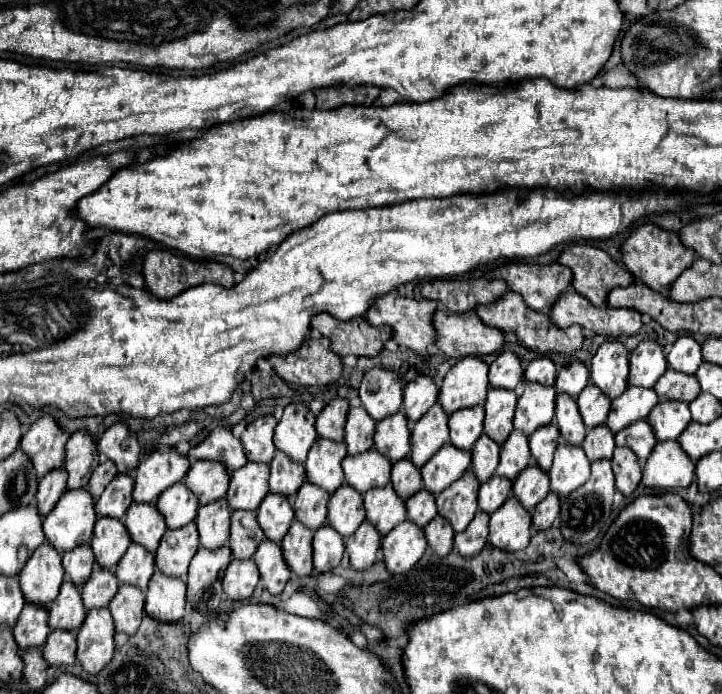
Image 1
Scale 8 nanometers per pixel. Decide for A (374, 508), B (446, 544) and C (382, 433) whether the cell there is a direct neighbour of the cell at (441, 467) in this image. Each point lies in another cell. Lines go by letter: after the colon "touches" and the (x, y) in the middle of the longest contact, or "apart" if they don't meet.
A: apart
B: apart
C: apart

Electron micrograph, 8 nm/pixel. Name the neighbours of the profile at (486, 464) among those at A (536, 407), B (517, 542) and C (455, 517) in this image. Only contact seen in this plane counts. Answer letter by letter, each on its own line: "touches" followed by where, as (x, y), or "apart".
A: apart
B: apart
C: touches (474, 474)

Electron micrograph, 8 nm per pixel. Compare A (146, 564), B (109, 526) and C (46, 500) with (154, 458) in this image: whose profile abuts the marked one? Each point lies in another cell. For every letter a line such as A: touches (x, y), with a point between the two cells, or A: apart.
A: apart
B: apart
C: apart

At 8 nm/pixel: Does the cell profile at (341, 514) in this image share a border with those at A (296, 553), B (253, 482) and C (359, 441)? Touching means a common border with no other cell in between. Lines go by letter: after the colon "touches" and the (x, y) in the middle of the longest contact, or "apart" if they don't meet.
A: apart
B: apart
C: apart

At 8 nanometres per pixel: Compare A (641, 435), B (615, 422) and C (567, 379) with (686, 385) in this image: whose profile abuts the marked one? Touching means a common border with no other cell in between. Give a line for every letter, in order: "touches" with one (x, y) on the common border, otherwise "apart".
A: apart
B: touches (657, 394)
C: apart

